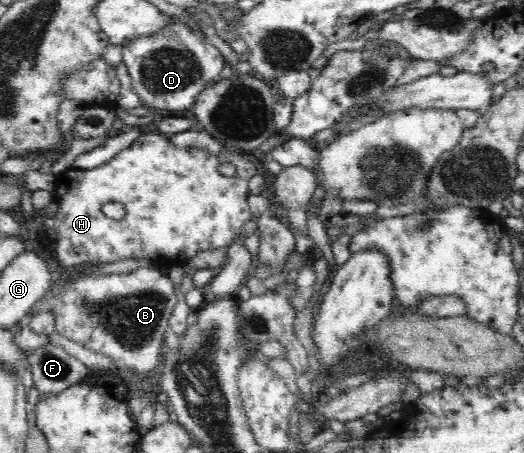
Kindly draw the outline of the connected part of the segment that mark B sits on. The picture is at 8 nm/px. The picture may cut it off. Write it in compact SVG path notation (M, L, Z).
M139 267L127 273L100 276L89 274L89 270L82 270L79 278L69 278L67 282L59 282L57 286L53 286L49 294L35 304L33 312L53 310L57 314L57 333L79 342L93 352L101 352L113 358L115 364L119 364L121 368L129 368L142 377L154 376L155 370L162 362L161 356L165 346L163 333L167 330L169 318L178 300L171 279L166 273L159 273L155 269Z

